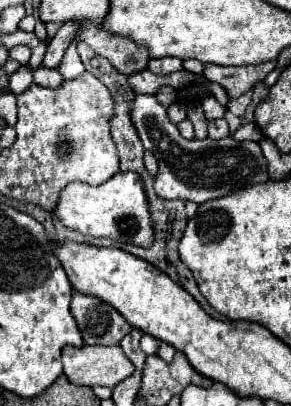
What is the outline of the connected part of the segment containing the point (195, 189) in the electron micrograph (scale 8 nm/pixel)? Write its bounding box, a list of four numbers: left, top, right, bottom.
[132,96,268,204]

